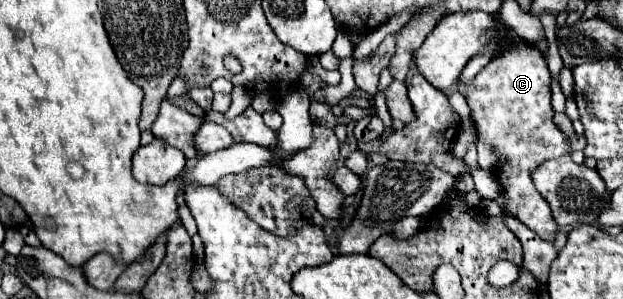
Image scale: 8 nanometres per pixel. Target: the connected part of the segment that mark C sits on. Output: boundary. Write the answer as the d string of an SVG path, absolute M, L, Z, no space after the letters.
M527 43L513 45L513 49L507 49L489 61L469 85L459 85L459 91L465 95L471 117L477 125L477 137L493 145L499 155L493 175L509 201L509 211L545 241L555 239L557 223L551 215L549 203L535 187L529 187L529 173L545 159L571 153L565 133L553 123L549 85L551 75L545 57Z

